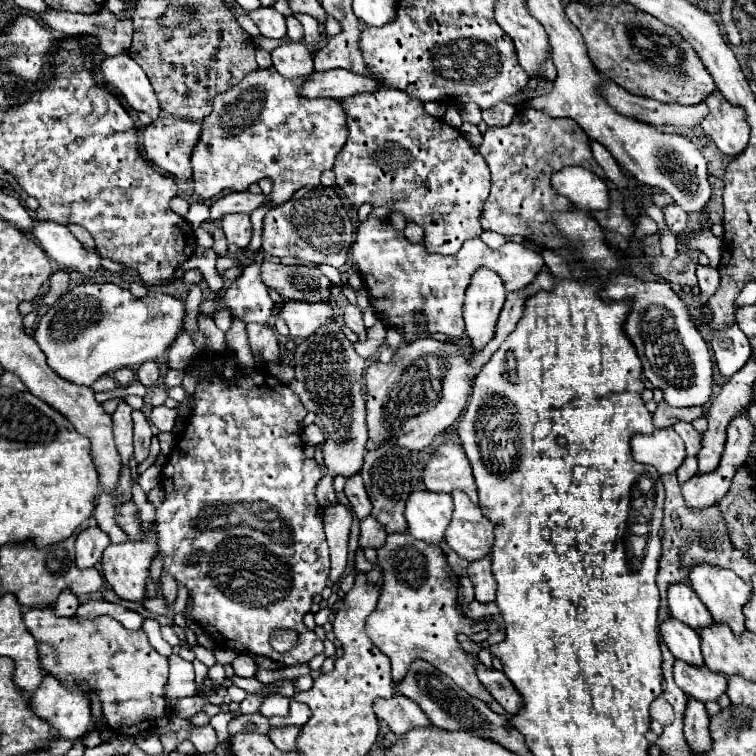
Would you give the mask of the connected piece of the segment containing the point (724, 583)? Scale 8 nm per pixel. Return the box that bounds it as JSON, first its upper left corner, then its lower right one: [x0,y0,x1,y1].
[689,564,753,636]

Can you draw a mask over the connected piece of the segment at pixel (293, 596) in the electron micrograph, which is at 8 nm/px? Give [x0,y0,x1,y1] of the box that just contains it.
[155,356,329,666]

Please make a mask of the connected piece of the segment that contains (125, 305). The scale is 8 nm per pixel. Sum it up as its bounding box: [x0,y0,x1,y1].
[35,284,185,386]

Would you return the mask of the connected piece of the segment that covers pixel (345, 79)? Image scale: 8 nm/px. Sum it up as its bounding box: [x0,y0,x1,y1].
[301,68,377,98]

